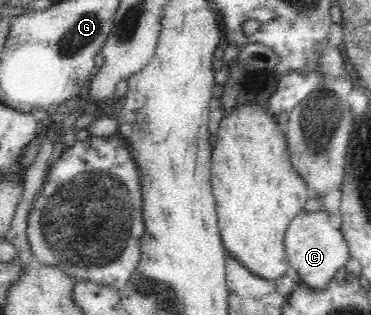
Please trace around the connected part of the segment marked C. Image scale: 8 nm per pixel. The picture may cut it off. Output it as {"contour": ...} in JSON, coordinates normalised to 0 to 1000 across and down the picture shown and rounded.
{"contour":[[[809,670],[776,714],[765,756],[779,848],[792,854],[819,905],[841,924],[871,924],[900,876],[935,844],[941,790],[919,730],[906,730],[879,670],[825,679]]]}

